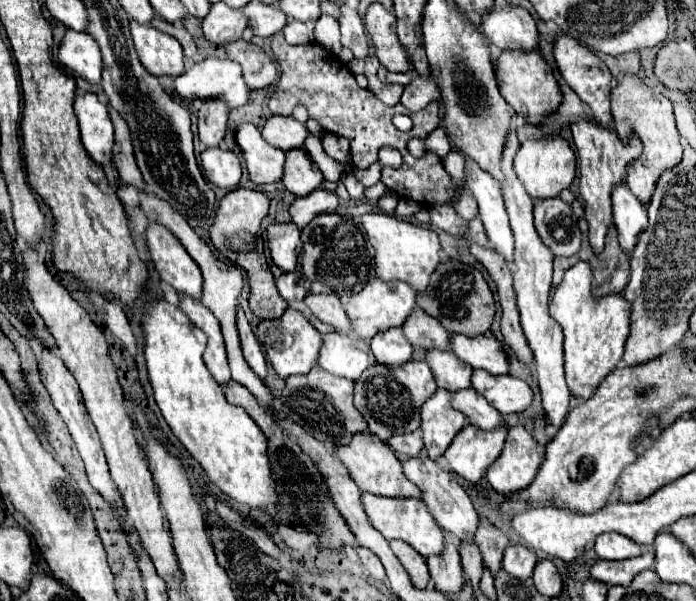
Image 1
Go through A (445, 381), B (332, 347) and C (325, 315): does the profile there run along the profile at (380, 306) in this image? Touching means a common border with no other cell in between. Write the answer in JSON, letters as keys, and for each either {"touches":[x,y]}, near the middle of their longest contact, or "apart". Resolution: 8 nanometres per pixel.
{"A":"apart","B":{"touches":[360,337]},"C":{"touches":[350,322]}}

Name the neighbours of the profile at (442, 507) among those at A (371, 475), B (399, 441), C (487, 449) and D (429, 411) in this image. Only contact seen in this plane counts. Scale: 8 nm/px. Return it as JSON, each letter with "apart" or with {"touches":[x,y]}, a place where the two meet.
{"A":{"touches":[410,479]},"B":{"touches":[413,456]},"C":{"touches":[452,471]},"D":{"touches":[430,457]}}

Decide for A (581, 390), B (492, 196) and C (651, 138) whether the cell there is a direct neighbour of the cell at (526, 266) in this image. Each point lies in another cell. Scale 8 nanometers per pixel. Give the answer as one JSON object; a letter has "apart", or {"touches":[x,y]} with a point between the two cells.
{"A":{"touches":[563,342]},"B":{"touches":[510,227]},"C":"apart"}

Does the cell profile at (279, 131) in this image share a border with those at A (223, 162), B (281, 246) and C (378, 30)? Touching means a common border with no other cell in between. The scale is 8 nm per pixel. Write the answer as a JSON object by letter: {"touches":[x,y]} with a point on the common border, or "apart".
{"A":"apart","B":"apart","C":"apart"}

